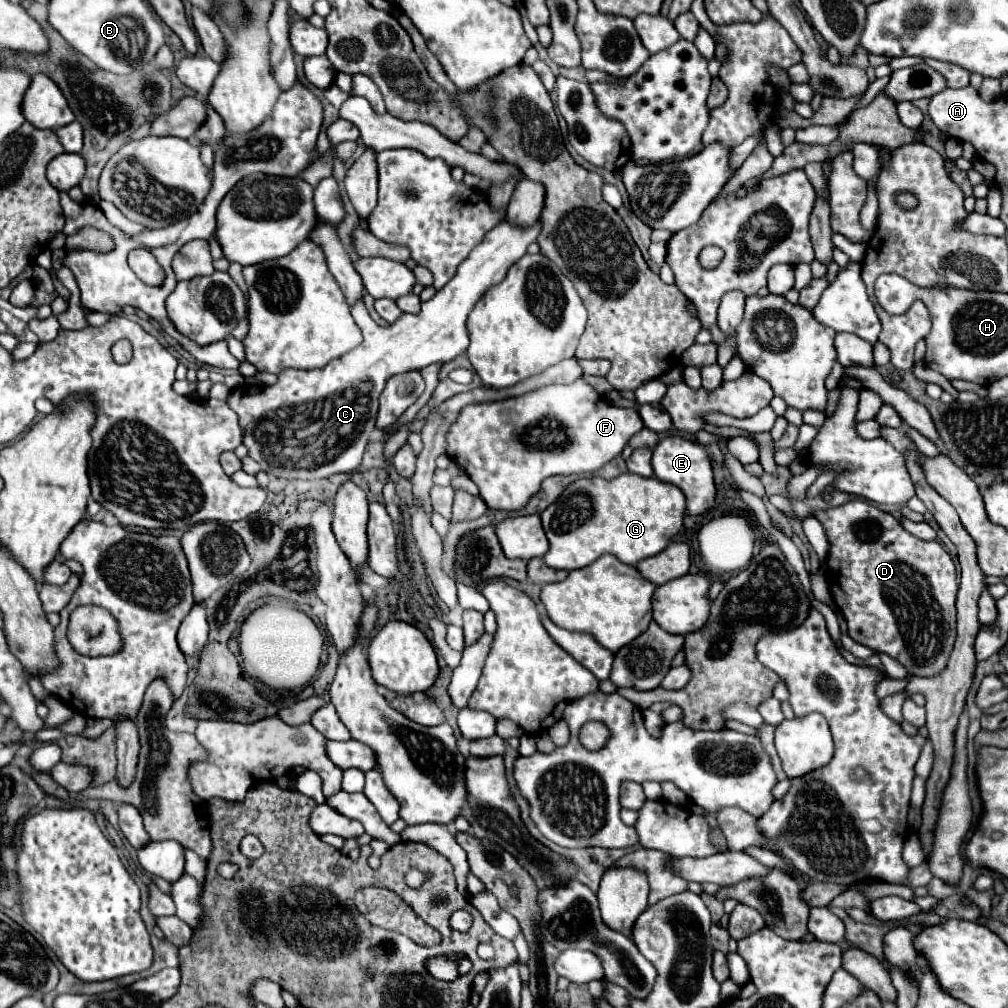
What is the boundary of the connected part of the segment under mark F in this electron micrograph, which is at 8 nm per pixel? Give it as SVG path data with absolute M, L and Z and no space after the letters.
M578 378L574 384L544 386L518 398L466 406L448 432L446 454L452 456L464 472L468 472L488 508L518 512L530 502L534 494L538 494L544 478L556 474L588 474L600 470L612 458L622 454L626 442L640 428L642 420L634 408L618 408L610 404L592 386Z

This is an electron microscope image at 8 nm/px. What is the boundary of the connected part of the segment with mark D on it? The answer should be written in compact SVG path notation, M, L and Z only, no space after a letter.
M850 500L828 510L812 510L812 516L824 526L830 544L826 580L838 610L846 624L850 624L850 638L874 652L886 652L896 658L912 676L934 676L940 672L946 666L956 638L954 602L958 582L950 554L936 540L926 542L908 534L892 514L864 500Z

